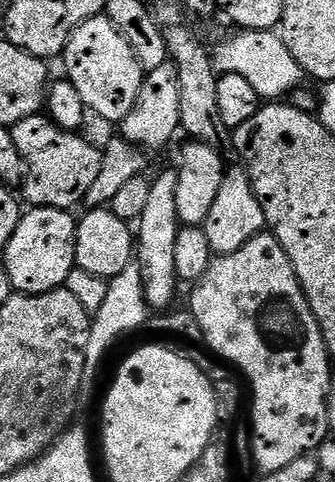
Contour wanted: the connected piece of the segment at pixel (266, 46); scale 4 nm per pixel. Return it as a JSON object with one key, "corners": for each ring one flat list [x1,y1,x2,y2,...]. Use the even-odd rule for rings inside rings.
{"corners":[[240,30,235,34,237,36,222,41,212,52,212,65,220,76,238,74,246,78,246,82,250,82,250,86,258,90,260,99,264,102,279,101,303,85,300,83,305,82,306,75,279,34,272,30,267,32]]}

